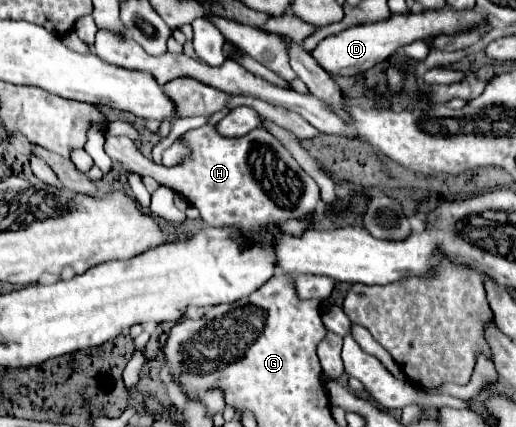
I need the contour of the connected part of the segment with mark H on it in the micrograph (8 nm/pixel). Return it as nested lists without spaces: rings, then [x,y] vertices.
[[[203,125],[199,129],[187,131],[185,135],[181,135],[181,139],[183,143],[187,139],[185,145],[189,147],[189,153],[175,167],[153,167],[153,163],[137,151],[129,137],[107,137],[105,151],[113,161],[123,163],[127,169],[137,171],[139,175],[149,175],[157,179],[161,185],[167,185],[169,189],[185,197],[189,205],[199,209],[199,217],[207,227],[237,227],[245,231],[263,231],[267,227],[277,227],[289,219],[307,221],[321,201],[317,183],[297,165],[297,161],[281,145],[281,141],[263,127],[257,127],[243,137],[231,139],[215,133],[213,125]]]

